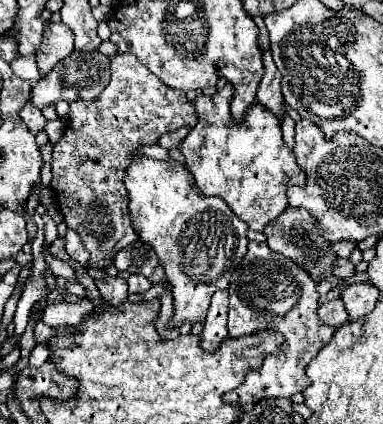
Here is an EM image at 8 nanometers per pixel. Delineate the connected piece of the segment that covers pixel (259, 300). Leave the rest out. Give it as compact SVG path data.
M265 242L249 244L249 252L233 270L229 282L229 334L235 338L269 328L279 330L285 336L285 342L277 356L265 358L259 372L251 372L249 376L245 376L243 384L237 390L225 394L225 402L249 406L263 398L291 398L293 394L303 392L309 386L311 380L307 378L305 368L335 332L331 326L319 322L317 306L317 282L303 266L295 264L283 254L269 250Z

